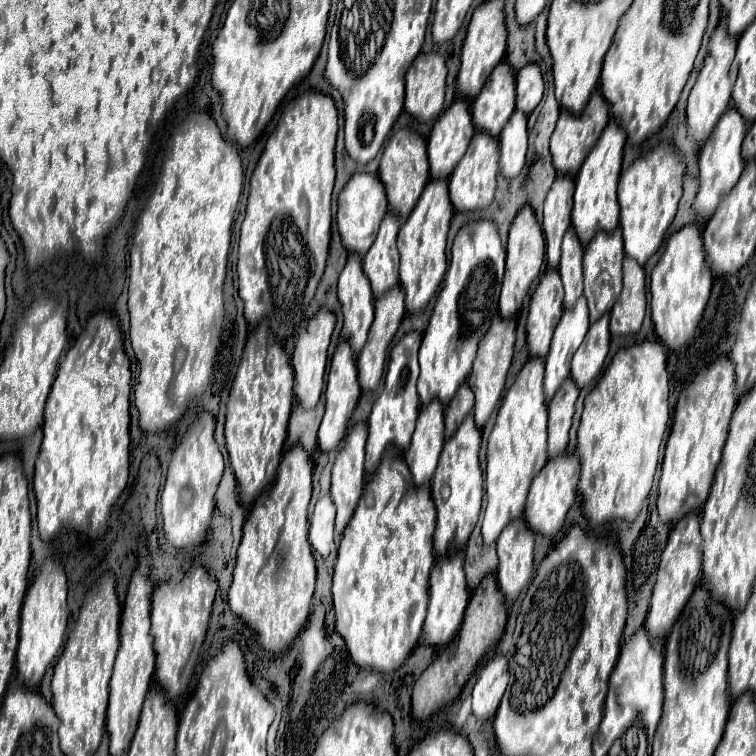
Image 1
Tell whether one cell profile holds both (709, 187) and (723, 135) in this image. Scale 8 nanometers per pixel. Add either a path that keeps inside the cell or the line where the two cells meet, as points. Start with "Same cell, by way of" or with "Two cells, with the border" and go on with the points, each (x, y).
Same cell, by way of (710, 189), (718, 186), (720, 164)

